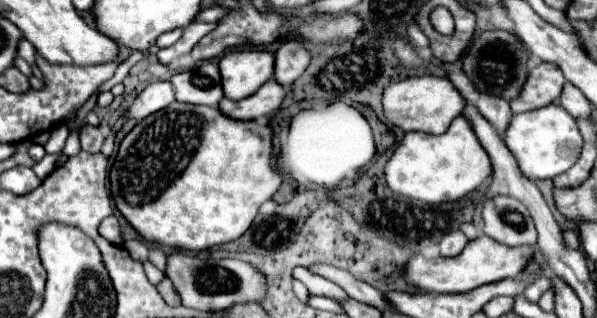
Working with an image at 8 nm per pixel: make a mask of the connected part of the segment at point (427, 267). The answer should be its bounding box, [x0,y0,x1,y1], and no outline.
[402,235,534,293]

